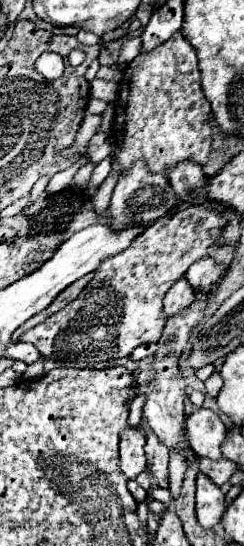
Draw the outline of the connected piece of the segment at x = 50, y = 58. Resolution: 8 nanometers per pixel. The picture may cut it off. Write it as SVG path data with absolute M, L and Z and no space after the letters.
M49 52L49 54L43 54L43 58L37 60L35 68L37 68L37 72L43 74L47 80L57 80L57 78L63 76L65 62L63 62L63 58L61 58L59 54Z

